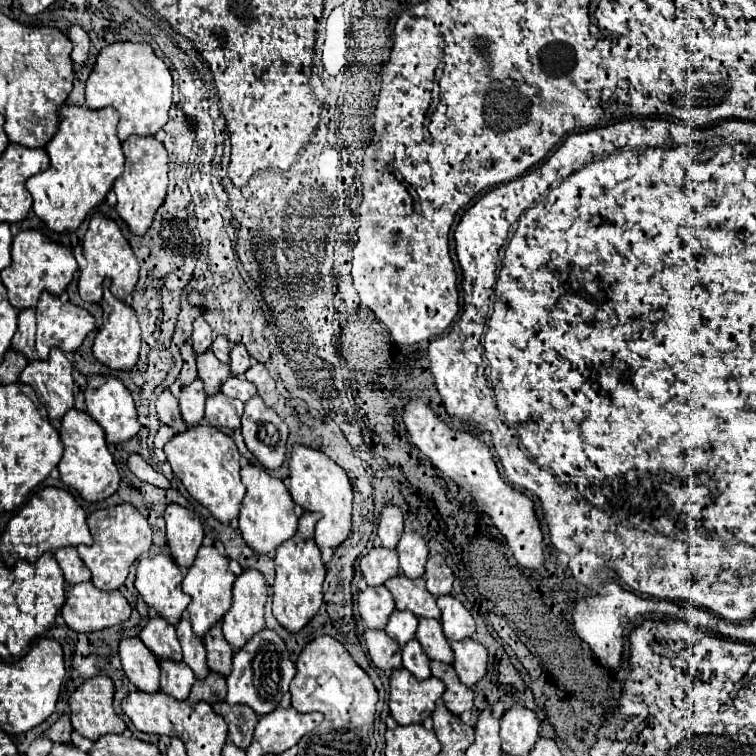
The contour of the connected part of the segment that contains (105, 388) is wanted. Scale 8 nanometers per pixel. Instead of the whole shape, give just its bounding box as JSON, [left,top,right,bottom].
[84,374,140,444]

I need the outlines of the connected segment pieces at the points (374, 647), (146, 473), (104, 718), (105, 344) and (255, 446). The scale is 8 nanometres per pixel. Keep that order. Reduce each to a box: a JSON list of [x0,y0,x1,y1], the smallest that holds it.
[[364,630,402,674],[128,454,170,488],[68,676,126,740],[94,282,140,368],[242,396,288,470]]

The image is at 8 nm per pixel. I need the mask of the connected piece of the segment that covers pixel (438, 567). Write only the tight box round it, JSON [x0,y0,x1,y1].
[426,554,454,596]

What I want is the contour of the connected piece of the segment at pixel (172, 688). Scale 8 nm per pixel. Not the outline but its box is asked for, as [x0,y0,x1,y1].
[160,662,194,700]

